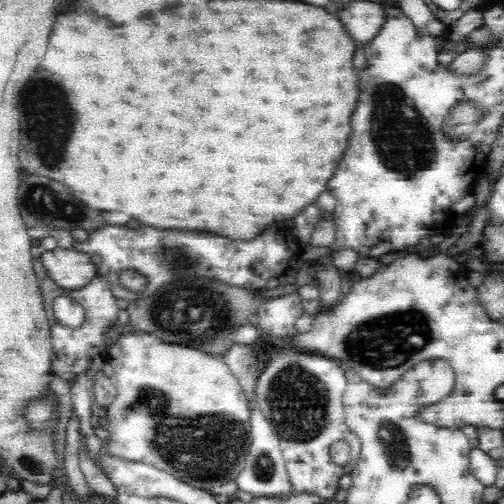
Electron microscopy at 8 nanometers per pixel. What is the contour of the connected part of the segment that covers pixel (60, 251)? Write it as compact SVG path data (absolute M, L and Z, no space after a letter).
M57 246L54 250L42 252L40 260L57 286L68 291L81 290L97 277L92 257L74 248Z

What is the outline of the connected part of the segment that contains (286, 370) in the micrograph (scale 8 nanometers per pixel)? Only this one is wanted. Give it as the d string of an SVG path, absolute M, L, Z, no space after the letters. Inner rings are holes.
M282 350L274 352L274 356L266 360L266 368L257 378L255 386L257 404L260 406L263 418L279 440L287 475L292 483L293 492L298 495L308 493L324 500L333 500L339 490L340 476L352 472L360 457L360 439L346 427L343 394L348 380L340 365L339 360L322 355ZM337 440L346 440L350 445L350 460L344 466L334 464L330 456L330 446Z

